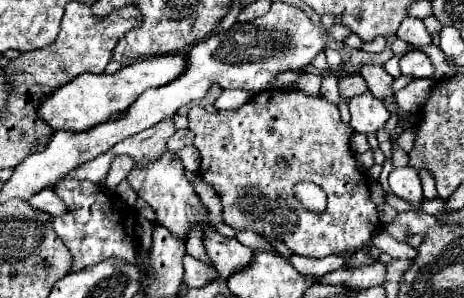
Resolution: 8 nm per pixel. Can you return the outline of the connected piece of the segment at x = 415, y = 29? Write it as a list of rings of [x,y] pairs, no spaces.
[[[412,16],[404,18],[404,22],[400,24],[396,36],[398,36],[400,40],[404,40],[404,42],[416,46],[416,48],[432,44],[432,36],[428,34],[424,22],[422,22],[420,18],[412,18]]]

